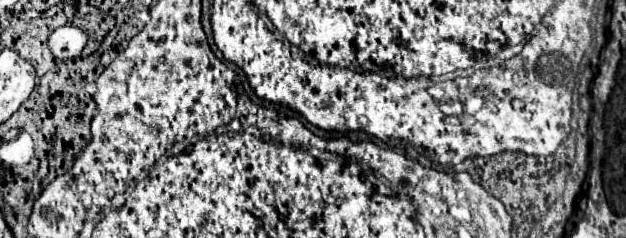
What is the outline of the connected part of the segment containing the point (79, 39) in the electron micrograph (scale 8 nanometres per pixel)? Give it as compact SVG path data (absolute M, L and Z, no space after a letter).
M61 26L49 36L49 48L53 56L69 60L77 58L87 44L87 34L75 26Z

